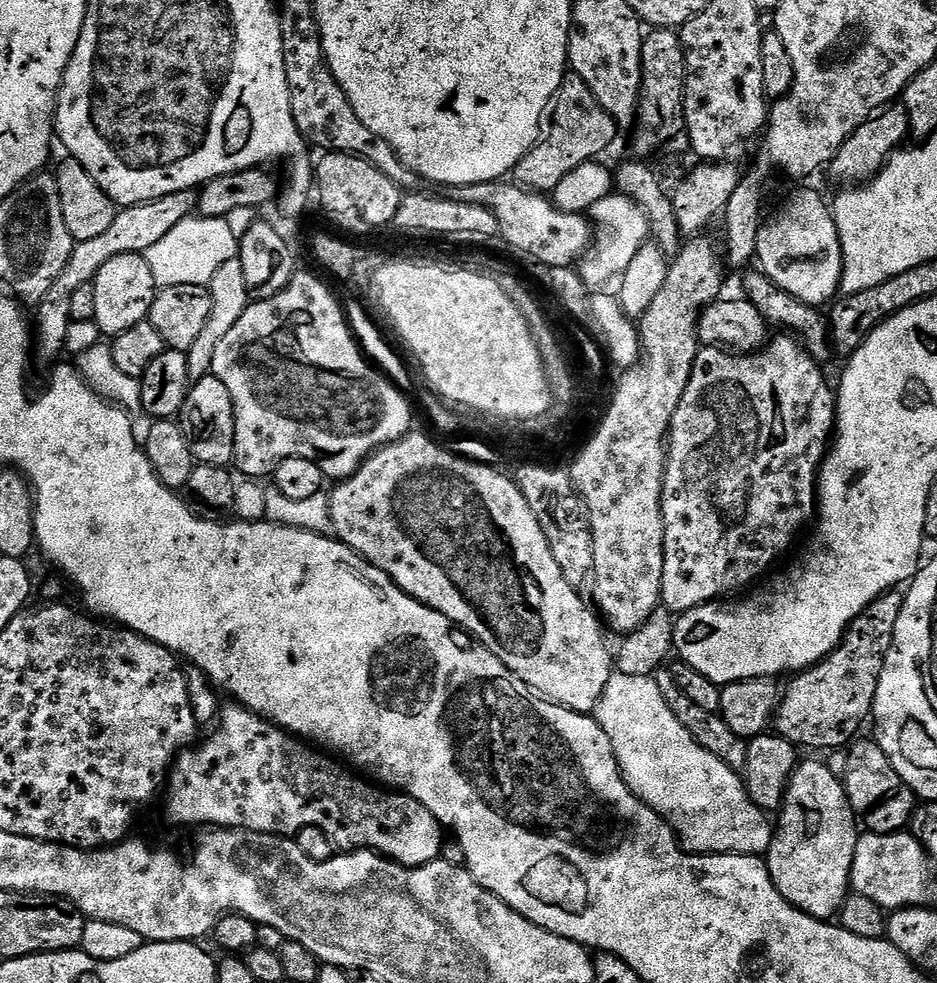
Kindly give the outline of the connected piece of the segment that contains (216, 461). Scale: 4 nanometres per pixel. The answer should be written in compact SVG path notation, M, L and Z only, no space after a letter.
M209 374L189 387L188 397L180 411L178 423L182 434L186 434L190 454L196 459L197 464L228 468L235 461L236 415L234 414L234 402L230 398L230 390L226 390L226 386L222 386L219 378Z

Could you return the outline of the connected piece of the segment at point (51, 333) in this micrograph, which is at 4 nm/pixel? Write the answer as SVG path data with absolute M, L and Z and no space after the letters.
M197 189L178 190L178 194L166 194L166 198L154 198L145 204L135 204L129 208L120 208L116 213L113 224L101 236L89 238L87 242L76 244L70 254L70 262L54 278L50 290L42 294L40 303L35 305L36 320L34 316L34 352L44 360L56 362L61 359L64 347L68 344L68 331L74 327L70 314L70 302L74 299L74 290L86 286L96 279L98 270L106 266L110 258L118 254L146 254L150 246L162 242L178 222L188 219L198 208Z

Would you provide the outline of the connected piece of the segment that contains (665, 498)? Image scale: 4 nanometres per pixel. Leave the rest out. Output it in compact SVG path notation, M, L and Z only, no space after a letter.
M788 334L776 335L767 341L765 347L751 354L737 354L720 346L701 347L696 353L696 361L690 370L690 382L686 382L682 402L678 402L678 410L674 410L674 418L668 427L662 482L664 573L660 587L660 604L673 614L689 612L703 604L719 601L729 594L739 593L736 592L739 588L747 589L755 585L761 579L759 576L795 542L796 535L804 528L804 523L808 519L811 521L817 515L818 469L830 447L836 424L834 388L831 383L828 385L828 380L824 377L825 369L813 359L799 339Z

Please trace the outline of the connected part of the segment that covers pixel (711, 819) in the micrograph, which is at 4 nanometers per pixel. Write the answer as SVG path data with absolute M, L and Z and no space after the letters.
M613 671L610 682L606 682L606 690L602 690L594 718L602 726L606 738L610 738L610 746L629 790L643 804L660 813L687 851L693 854L733 852L739 856L758 857L767 853L772 845L773 821L748 797L738 773L718 762L710 750L698 746L698 742L690 738L682 722L670 714L670 706L666 706L666 698L662 698L662 690L658 690L652 676L632 678L630 674Z

